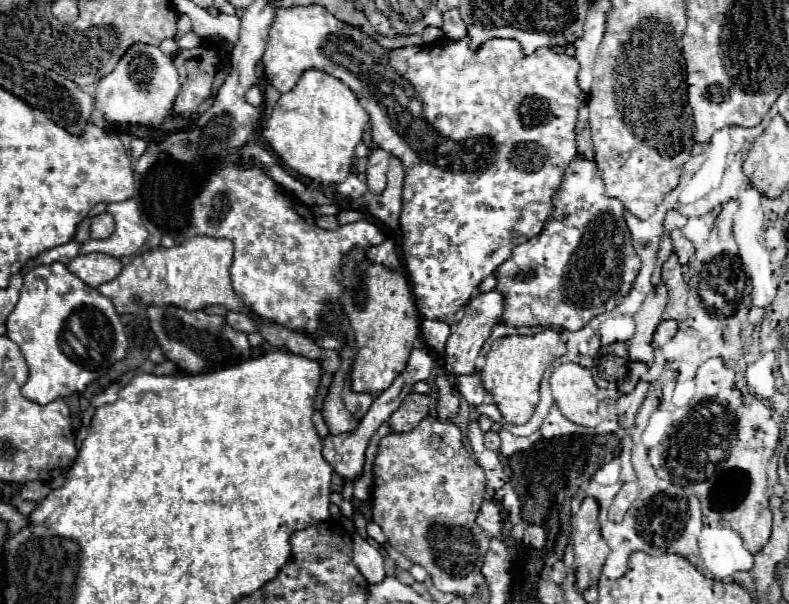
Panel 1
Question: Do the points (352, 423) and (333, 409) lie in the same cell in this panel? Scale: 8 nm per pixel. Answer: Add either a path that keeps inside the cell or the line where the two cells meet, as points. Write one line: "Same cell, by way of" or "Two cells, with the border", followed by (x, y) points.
Same cell, by way of (338, 417)

